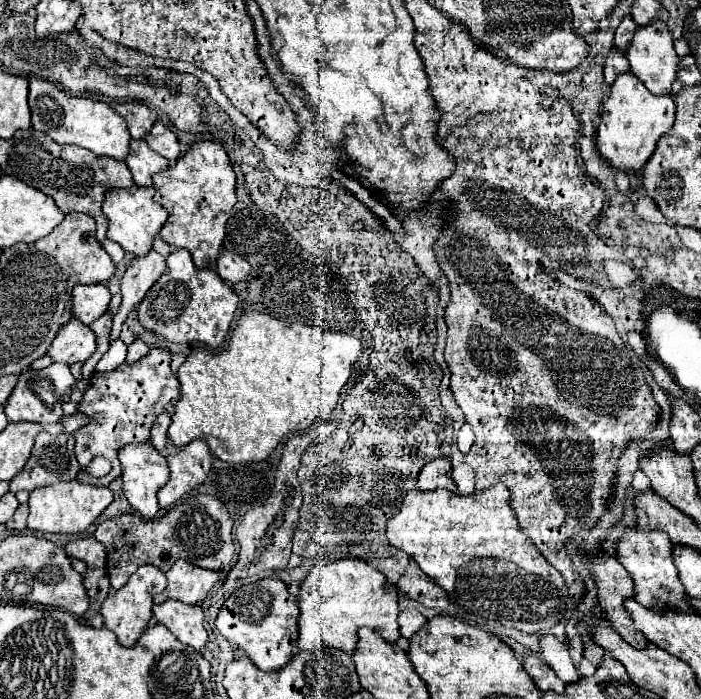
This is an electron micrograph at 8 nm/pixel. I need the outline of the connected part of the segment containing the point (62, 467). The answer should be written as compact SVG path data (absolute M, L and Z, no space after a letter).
M38 433L32 449L32 457L26 463L26 469L10 481L10 491L34 491L60 481L76 479L80 463L74 455L74 435L50 435Z

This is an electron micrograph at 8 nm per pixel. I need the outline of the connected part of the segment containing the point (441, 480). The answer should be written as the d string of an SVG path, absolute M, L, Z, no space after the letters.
M444 457L426 463L418 475L418 489L428 491L428 489L438 489L438 487L444 487L456 493L456 483L452 481L452 465Z

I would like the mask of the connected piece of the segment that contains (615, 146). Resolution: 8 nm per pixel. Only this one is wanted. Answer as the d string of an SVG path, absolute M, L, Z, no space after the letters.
M632 73L620 75L610 87L610 97L604 101L600 125L596 129L596 149L620 171L640 171L652 157L658 139L674 125L676 105L672 97L654 97Z

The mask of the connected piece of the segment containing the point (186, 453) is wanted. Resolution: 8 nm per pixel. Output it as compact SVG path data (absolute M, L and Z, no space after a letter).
M202 439L192 441L166 459L170 463L170 481L158 491L160 507L172 507L178 499L202 485L214 463L214 455Z

